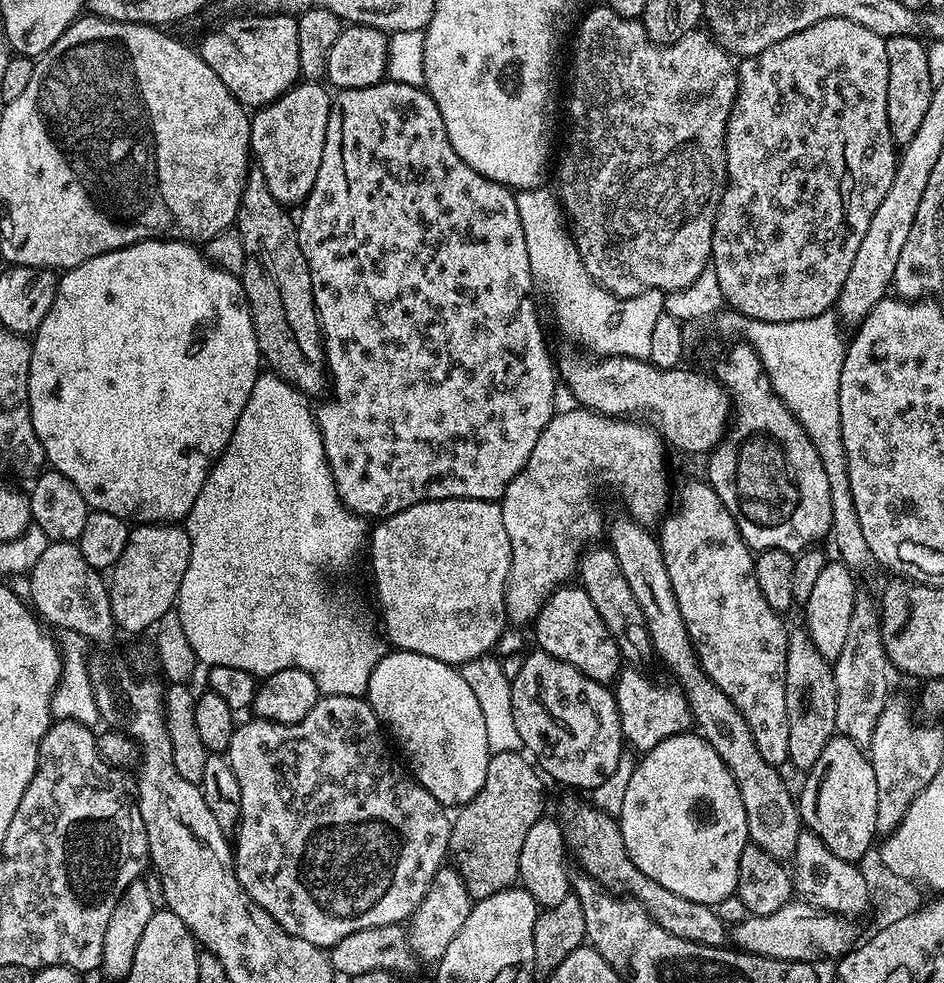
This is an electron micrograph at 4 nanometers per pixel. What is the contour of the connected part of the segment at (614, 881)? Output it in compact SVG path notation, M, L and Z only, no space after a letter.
M568 800L560 808L558 820L563 825L564 842L569 853L576 855L583 871L593 880L603 884L605 889L627 894L643 906L648 915L662 926L662 930L670 930L674 938L682 938L690 942L698 942L715 948L725 947L730 932L717 909L710 904L690 902L690 898L682 898L682 894L674 894L674 890L666 890L666 886L658 886L654 878L646 878L638 866L628 856L626 846L622 842L619 823L612 820L600 808L587 804L584 800Z

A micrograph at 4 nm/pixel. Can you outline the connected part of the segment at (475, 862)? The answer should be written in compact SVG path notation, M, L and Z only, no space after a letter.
M523 751L489 755L486 782L482 782L482 790L474 794L471 802L455 813L448 847L451 863L466 882L473 901L490 898L490 894L517 883L522 842L530 826L546 812L543 783L537 765Z

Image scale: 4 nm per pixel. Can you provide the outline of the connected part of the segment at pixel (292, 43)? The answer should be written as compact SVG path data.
M232 14L224 19L228 20L222 21L198 44L198 51L206 66L222 78L226 90L230 90L245 109L255 110L274 102L301 79L295 15Z

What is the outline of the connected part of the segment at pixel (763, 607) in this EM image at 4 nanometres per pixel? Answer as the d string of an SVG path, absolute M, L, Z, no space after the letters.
M703 479L700 480L688 480L681 486L680 497L677 500L675 497L674 507L663 517L658 528L662 558L666 562L666 570L670 570L670 586L674 586L674 598L678 598L678 610L682 610L682 622L686 624L686 630L690 634L702 670L706 670L706 674L722 690L722 694L726 694L726 698L730 698L730 702L738 706L742 718L746 718L746 726L750 726L750 734L754 734L754 742L758 742L758 750L762 750L762 758L766 758L766 762L771 764L784 766L789 763L788 751L790 750L790 722L786 718L786 650L788 649L789 629L784 628L783 622L780 621L783 620L781 613L773 610L770 602L762 598L762 590L758 590L758 578L754 578L753 549L744 543L730 510L726 510L722 498L718 498L712 485Z

